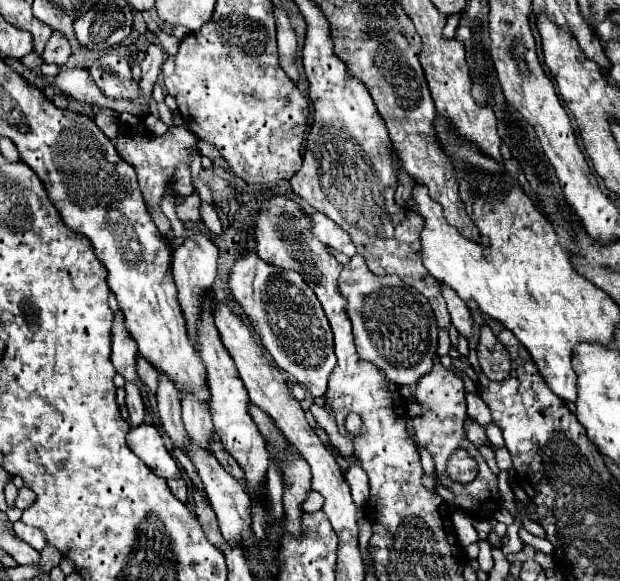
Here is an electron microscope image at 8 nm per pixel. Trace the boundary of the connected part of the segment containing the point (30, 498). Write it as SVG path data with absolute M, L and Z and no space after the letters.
M20 488L18 498L16 498L16 508L18 510L26 510L28 506L32 506L34 500L36 500L36 496L34 496L34 492L30 488Z

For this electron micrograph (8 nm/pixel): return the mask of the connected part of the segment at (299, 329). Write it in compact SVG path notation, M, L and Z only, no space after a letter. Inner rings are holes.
M248 252L242 254L230 268L228 288L252 322L262 346L268 350L276 366L288 372L312 396L324 396L328 374L336 366L334 340L320 300L304 278L298 272L270 266L258 258L256 252Z

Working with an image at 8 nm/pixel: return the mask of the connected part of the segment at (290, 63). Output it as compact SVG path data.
M274 8L276 22L278 22L278 54L280 54L280 66L288 74L290 80L298 84L298 68L296 68L296 34L290 26L288 16Z

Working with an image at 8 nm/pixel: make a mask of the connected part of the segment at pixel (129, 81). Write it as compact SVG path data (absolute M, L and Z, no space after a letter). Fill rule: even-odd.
M106 54L88 68L96 86L110 98L138 98L138 82L132 78L130 62L120 54Z

